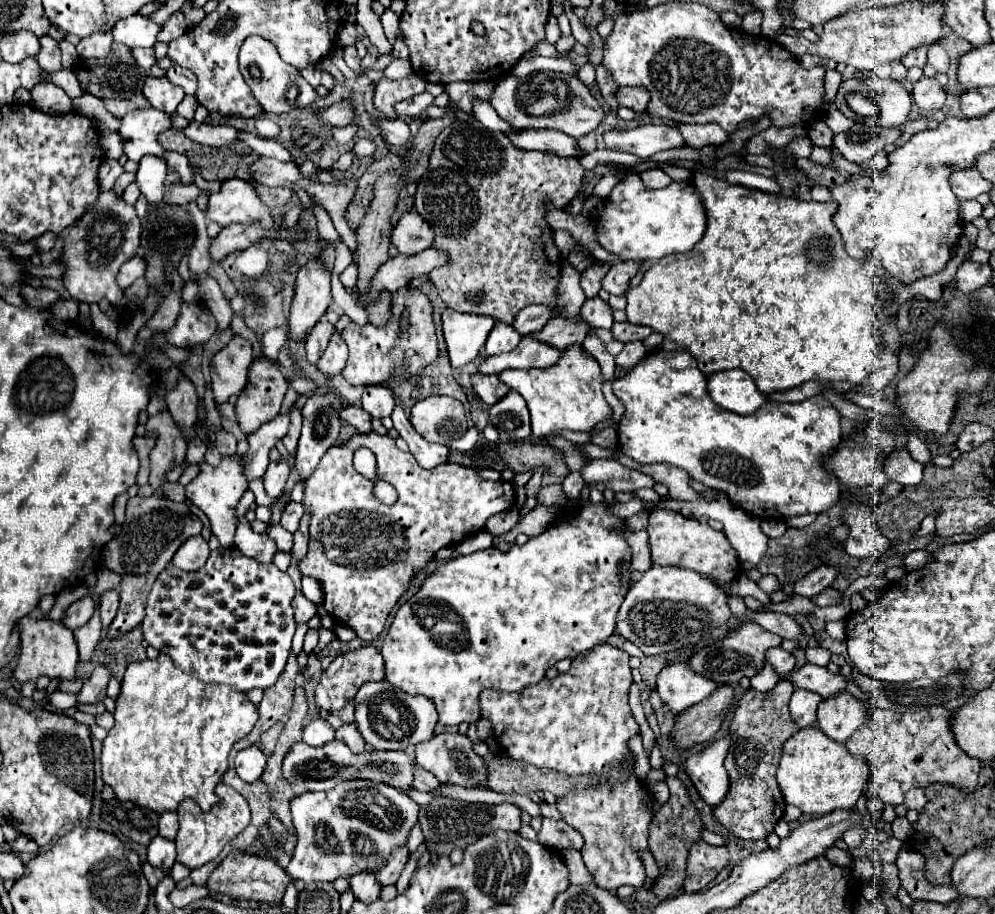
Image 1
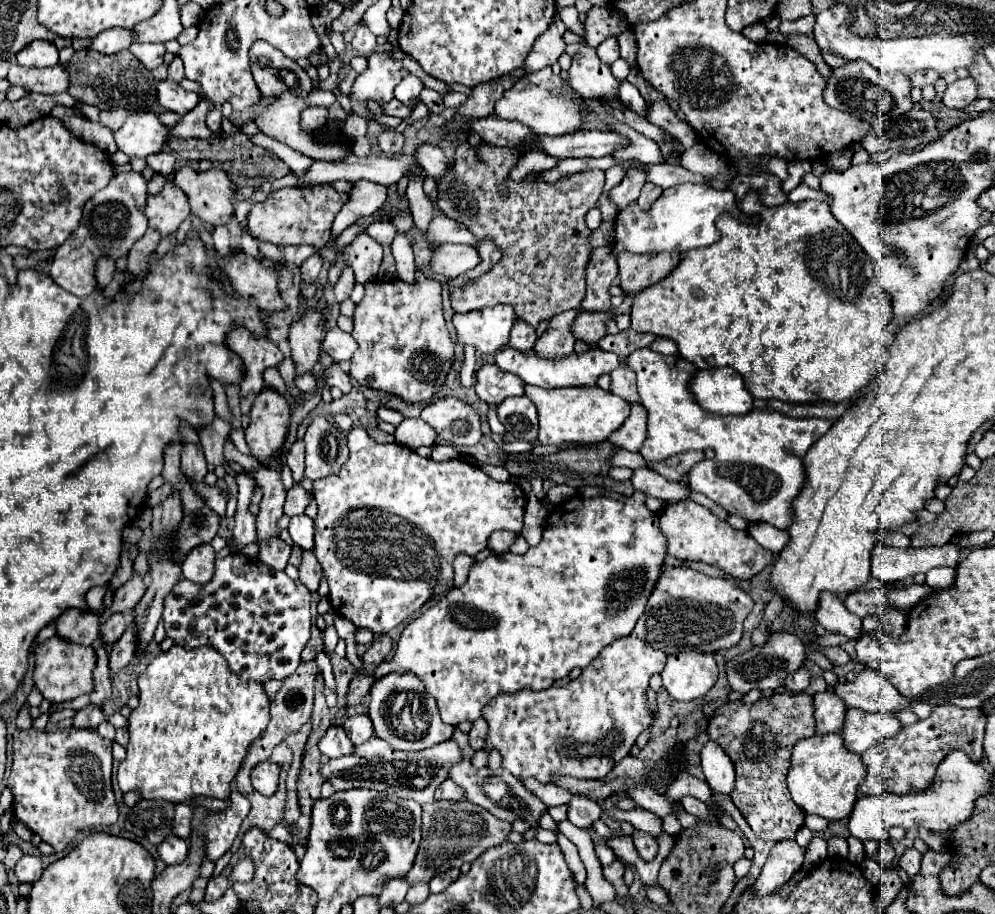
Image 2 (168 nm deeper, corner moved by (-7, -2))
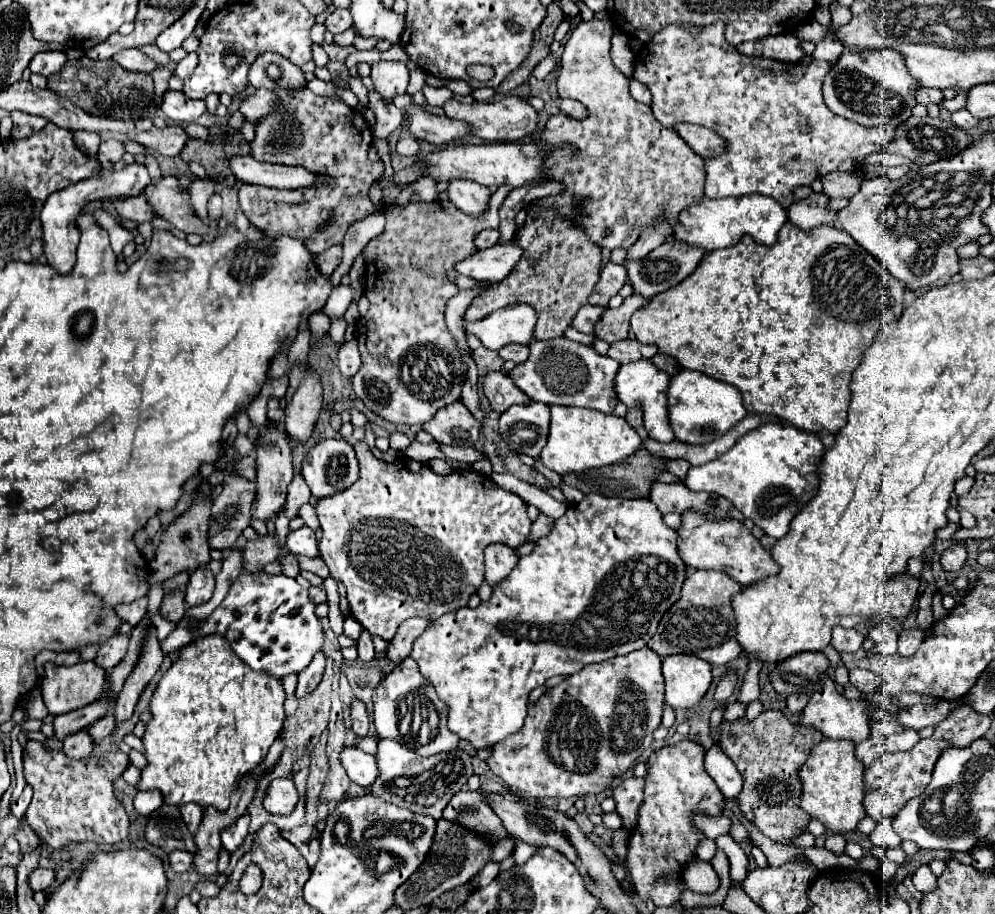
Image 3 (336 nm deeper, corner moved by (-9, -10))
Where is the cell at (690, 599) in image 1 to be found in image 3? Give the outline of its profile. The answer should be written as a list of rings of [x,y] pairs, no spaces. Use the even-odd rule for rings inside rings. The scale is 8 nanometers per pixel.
[[[694,570],[686,576],[678,602],[662,616],[656,634],[648,642],[648,648],[660,658],[674,654],[698,656],[710,664],[728,664],[738,658],[742,648],[736,640],[736,618],[732,610],[732,598],[738,594],[740,584],[724,572]]]

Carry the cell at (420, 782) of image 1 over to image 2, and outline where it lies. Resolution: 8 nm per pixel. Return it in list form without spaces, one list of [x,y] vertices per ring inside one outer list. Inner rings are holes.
[[[450,778],[444,780],[444,784],[438,788],[438,792],[440,792],[438,794],[440,800],[466,800],[464,790],[456,782],[452,782]]]

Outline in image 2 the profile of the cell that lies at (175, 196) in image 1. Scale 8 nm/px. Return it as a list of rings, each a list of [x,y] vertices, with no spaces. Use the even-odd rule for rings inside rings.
[[[166,182],[158,194],[148,194],[144,208],[148,224],[152,228],[158,228],[162,236],[176,232],[180,222],[189,218],[190,213],[186,194],[170,182]]]

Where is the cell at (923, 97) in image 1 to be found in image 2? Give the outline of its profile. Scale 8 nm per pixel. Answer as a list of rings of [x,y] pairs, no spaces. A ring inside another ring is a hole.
[[[962,78],[950,84],[942,96],[942,104],[948,108],[966,108],[978,98],[978,82],[974,78]]]

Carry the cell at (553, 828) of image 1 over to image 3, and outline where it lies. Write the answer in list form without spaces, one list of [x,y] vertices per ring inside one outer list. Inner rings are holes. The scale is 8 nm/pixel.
[[[516,842],[516,848],[514,848],[514,858],[516,858],[516,864],[524,864],[524,862],[526,862],[526,860],[530,860],[536,852],[538,852],[538,846],[534,848],[534,844]]]

